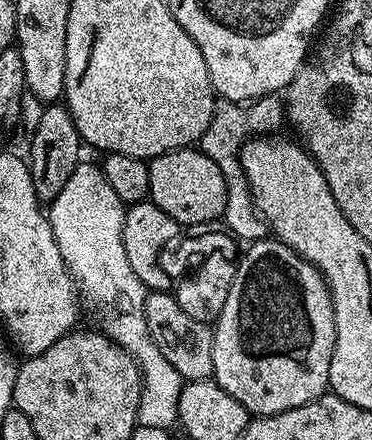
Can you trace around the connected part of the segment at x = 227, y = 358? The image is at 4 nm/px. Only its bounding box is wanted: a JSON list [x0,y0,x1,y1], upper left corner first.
[212,238,334,417]

